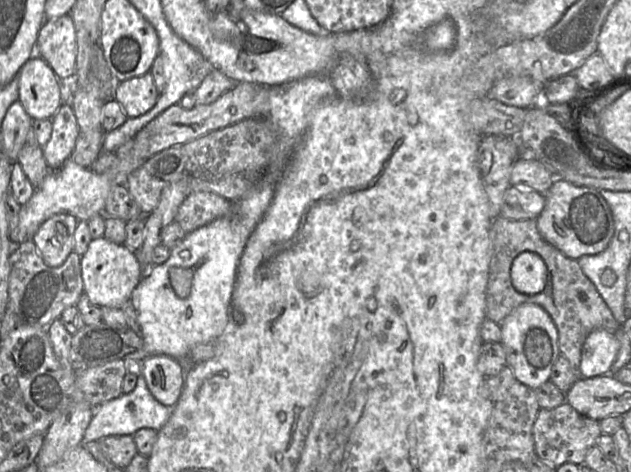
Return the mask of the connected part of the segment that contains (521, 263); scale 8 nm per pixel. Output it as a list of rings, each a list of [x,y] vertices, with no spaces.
[[[525,251],[513,261],[511,279],[518,292],[526,295],[539,293],[546,286],[547,266],[537,253]]]

